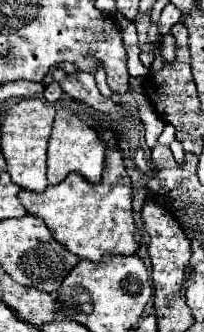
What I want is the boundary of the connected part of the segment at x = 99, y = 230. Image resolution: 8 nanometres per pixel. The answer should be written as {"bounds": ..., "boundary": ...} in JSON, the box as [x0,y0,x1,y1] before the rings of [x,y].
{"bounds":[19,124,141,262],"boundary":[[[101,124],[97,128],[97,136],[105,142],[107,148],[107,162],[99,184],[91,184],[81,174],[69,174],[61,184],[47,186],[43,194],[29,190],[19,192],[25,210],[33,216],[41,216],[57,242],[67,246],[67,250],[77,254],[79,258],[95,262],[101,260],[105,252],[129,256],[135,254],[141,246],[141,232],[137,230],[133,220],[131,180],[123,166],[117,134]]]}

